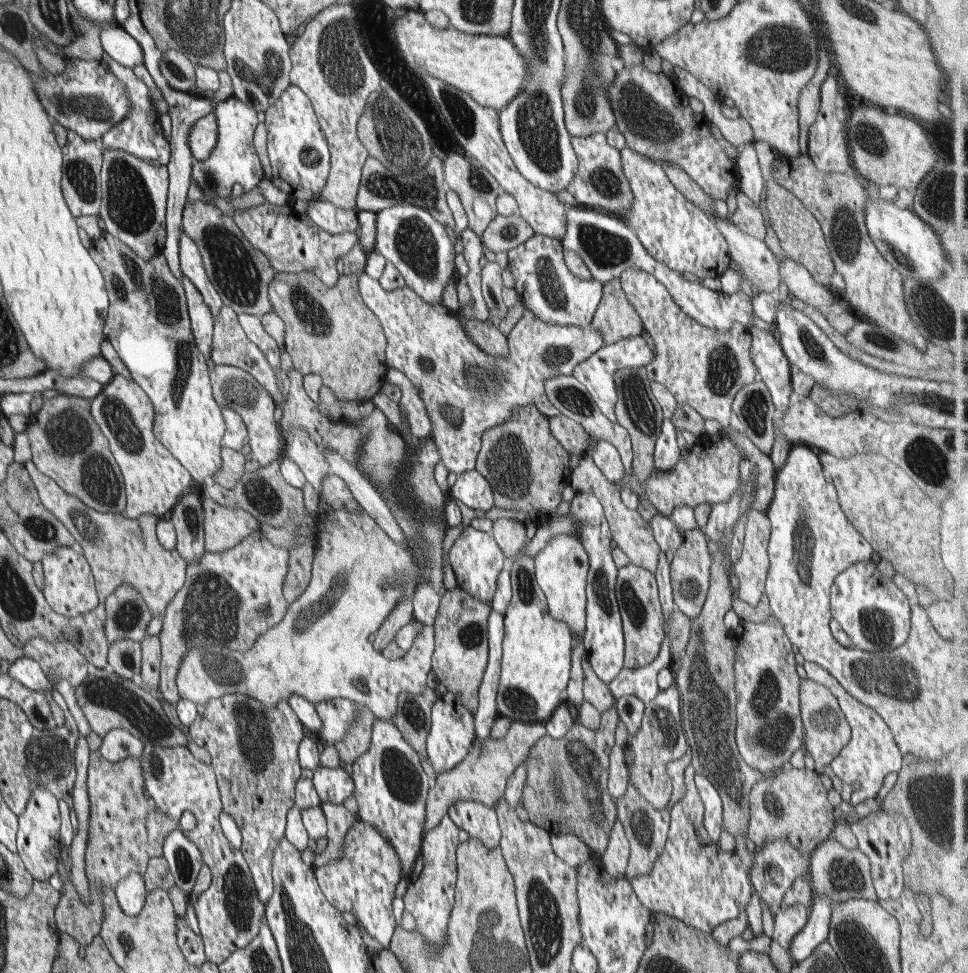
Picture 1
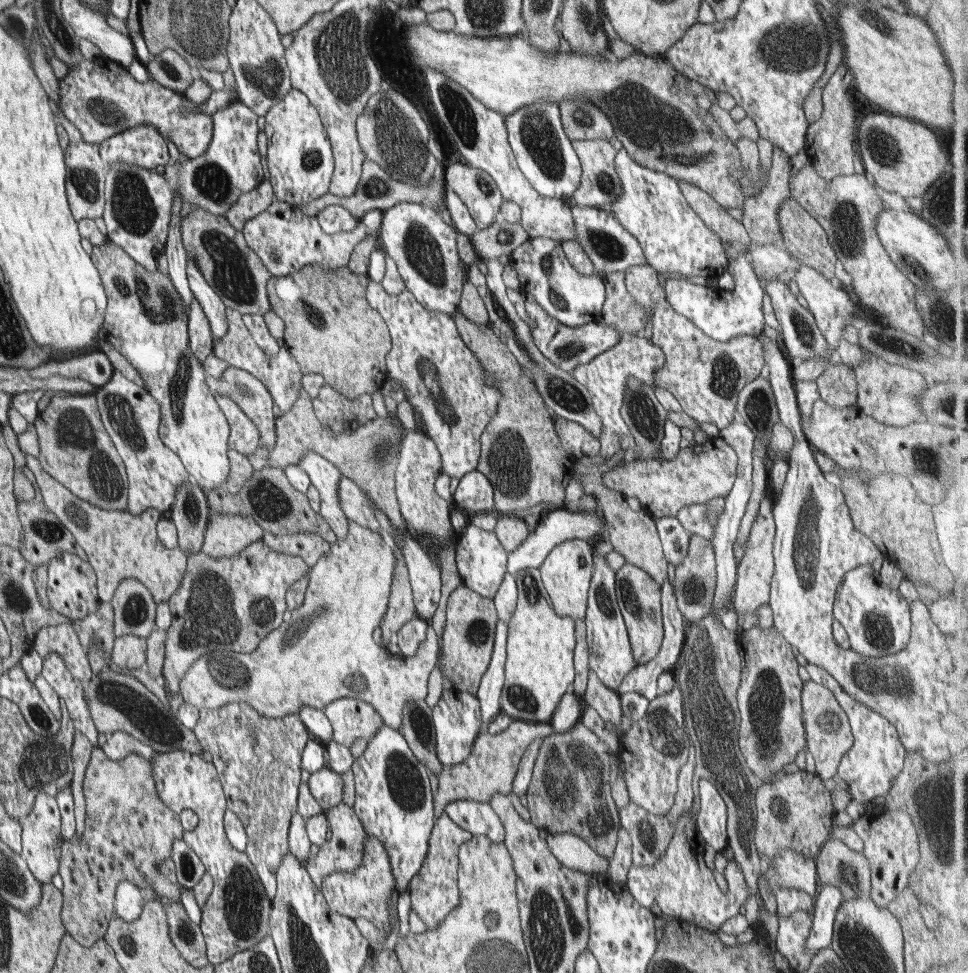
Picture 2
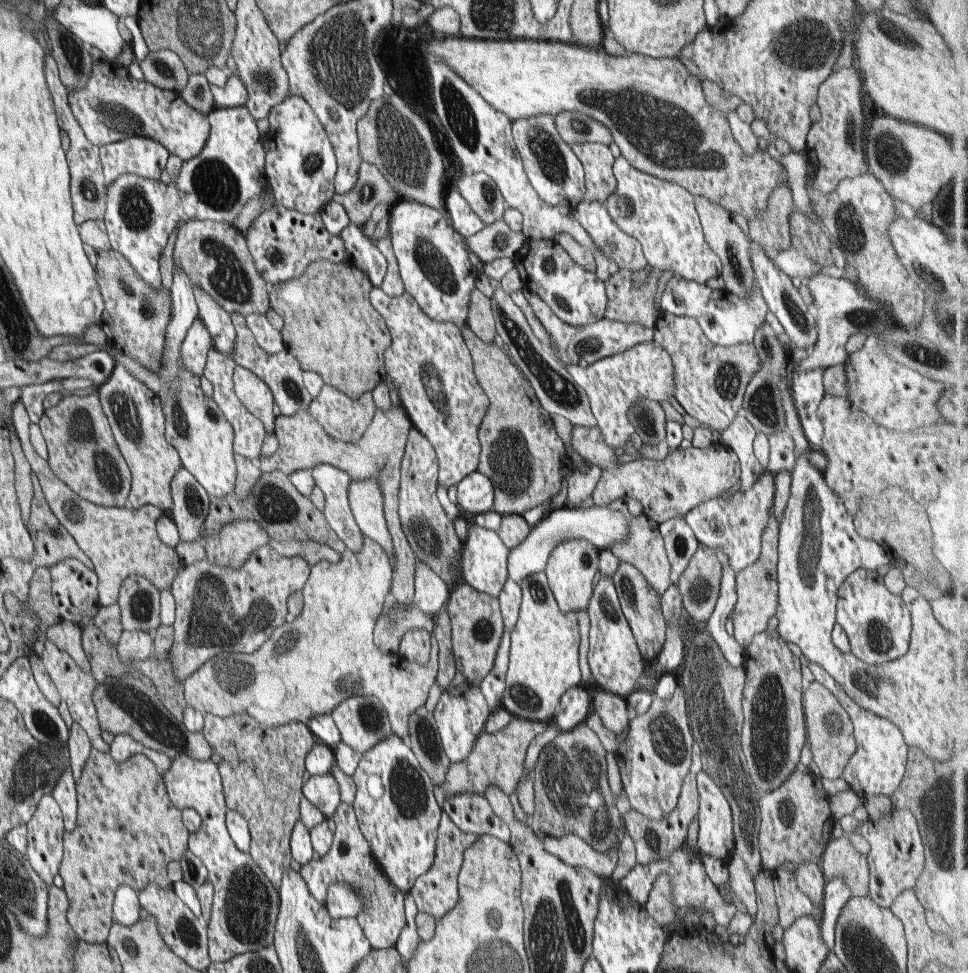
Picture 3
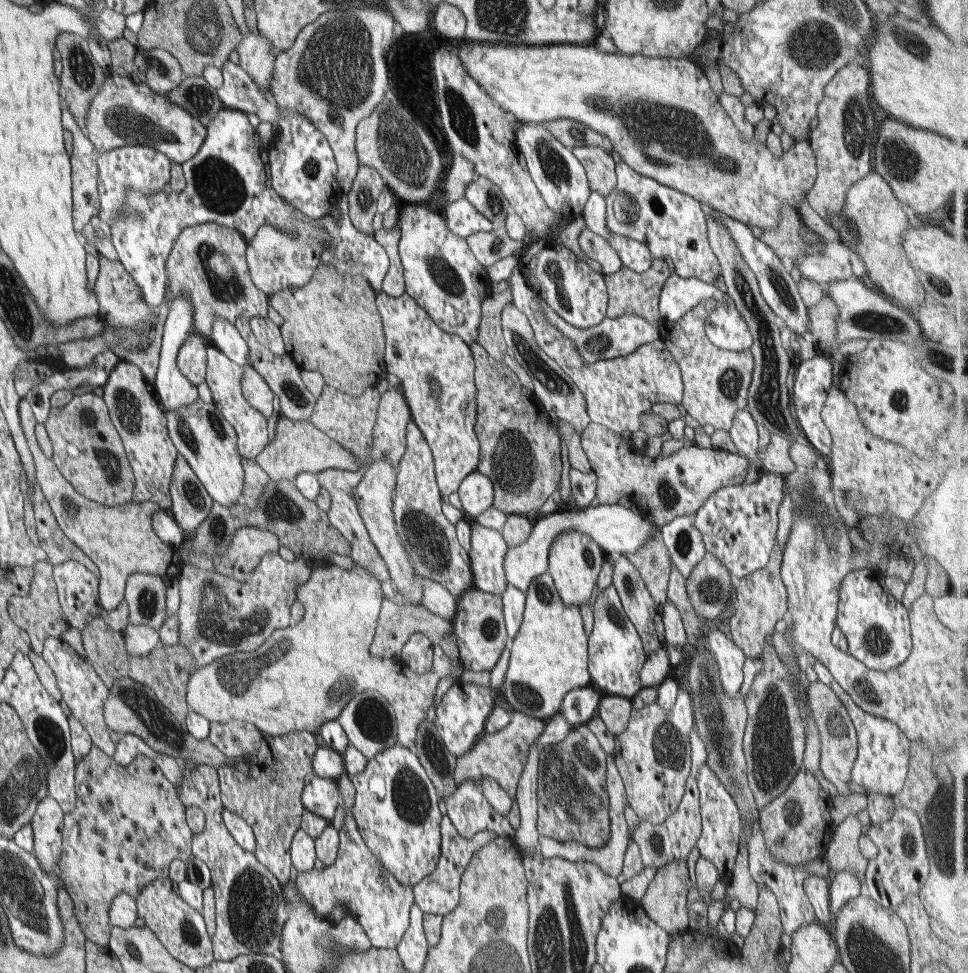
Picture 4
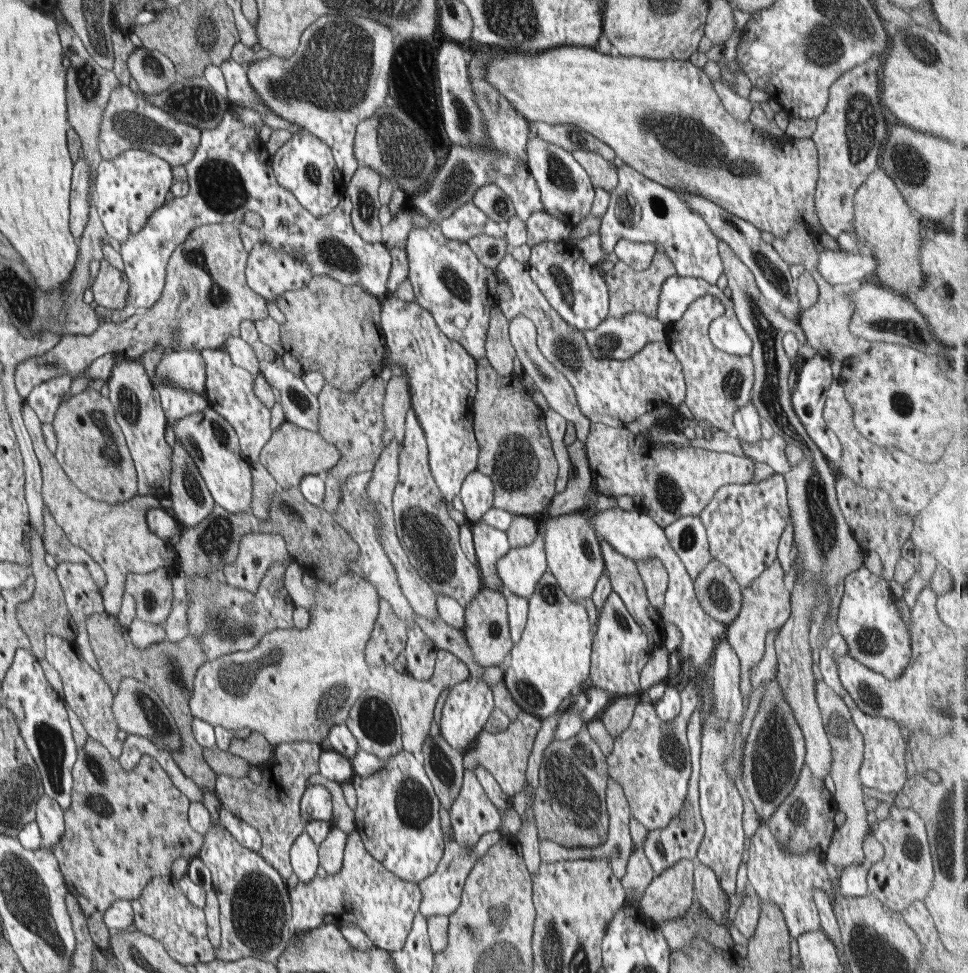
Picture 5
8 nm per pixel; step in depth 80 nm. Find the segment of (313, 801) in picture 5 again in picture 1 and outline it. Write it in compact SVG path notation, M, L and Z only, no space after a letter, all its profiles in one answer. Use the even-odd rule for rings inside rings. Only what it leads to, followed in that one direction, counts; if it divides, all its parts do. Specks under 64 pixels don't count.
M319 766L313 771L312 782L321 802L343 804L346 798L353 796L355 786L352 775L345 771L344 766Z

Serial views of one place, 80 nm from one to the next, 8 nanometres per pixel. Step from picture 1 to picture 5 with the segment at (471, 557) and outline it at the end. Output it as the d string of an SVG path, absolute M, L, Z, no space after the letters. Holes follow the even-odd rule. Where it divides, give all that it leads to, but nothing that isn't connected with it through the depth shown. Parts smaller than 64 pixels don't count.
M482 522L475 523L471 529L483 588L504 594L504 585L496 573L496 562L511 549L507 534Z

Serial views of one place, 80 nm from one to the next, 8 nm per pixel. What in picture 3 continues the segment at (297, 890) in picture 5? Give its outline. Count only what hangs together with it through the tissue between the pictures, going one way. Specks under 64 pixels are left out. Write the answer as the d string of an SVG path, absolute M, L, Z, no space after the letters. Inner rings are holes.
M341 802L336 812L331 816L334 820L334 841L327 856L318 861L310 861L299 870L300 876L307 882L314 898L324 904L327 901L328 887L335 882L345 882L361 894L361 911L357 921L363 933L374 949L393 948L399 939L399 934L406 926L404 899L408 892L400 890L391 883L385 875L383 867L375 858L365 836L359 827L353 805Z

